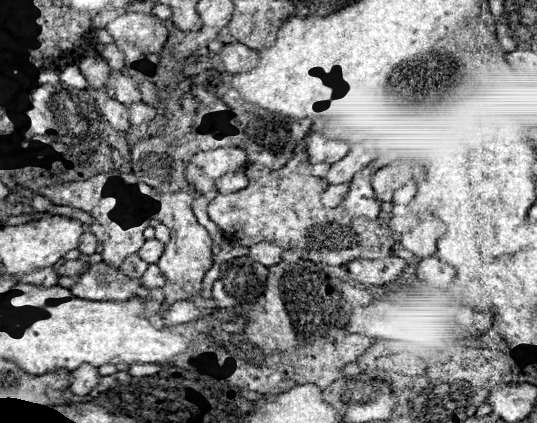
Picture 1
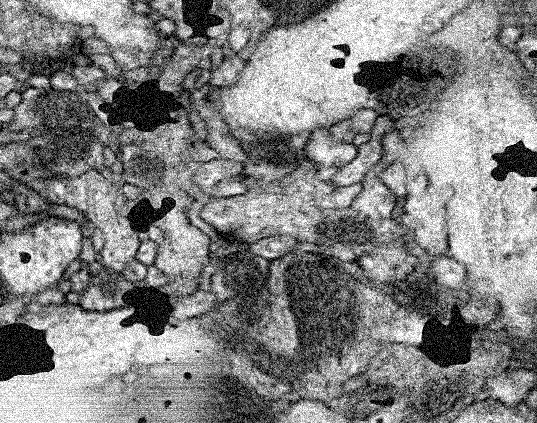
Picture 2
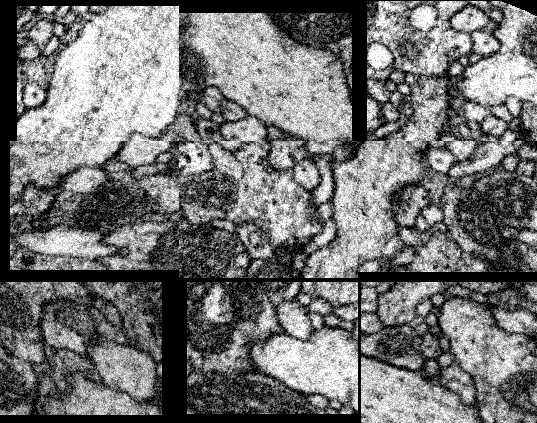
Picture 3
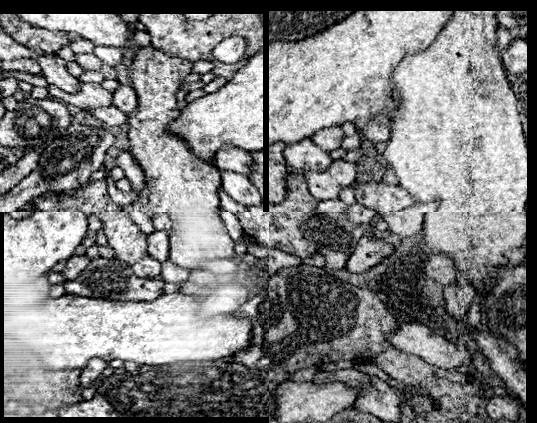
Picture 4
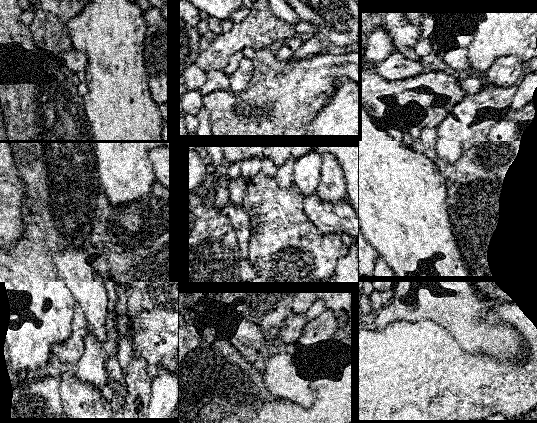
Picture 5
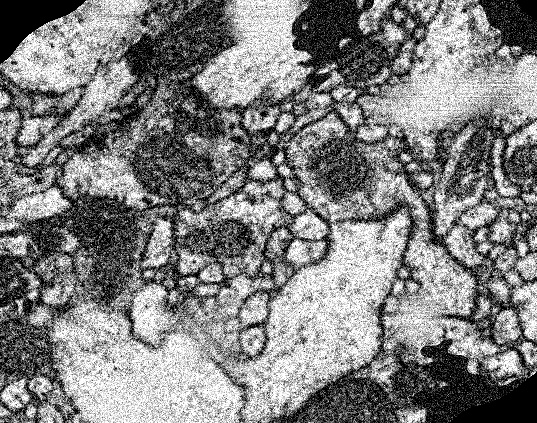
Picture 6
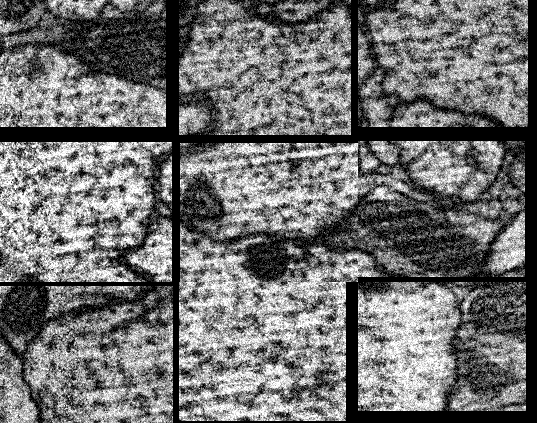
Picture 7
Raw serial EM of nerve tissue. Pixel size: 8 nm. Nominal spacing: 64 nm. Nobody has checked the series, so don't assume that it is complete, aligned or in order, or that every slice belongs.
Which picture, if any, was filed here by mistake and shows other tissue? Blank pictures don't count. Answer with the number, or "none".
7

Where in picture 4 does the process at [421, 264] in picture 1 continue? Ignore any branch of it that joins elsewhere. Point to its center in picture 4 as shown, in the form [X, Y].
[440, 267]

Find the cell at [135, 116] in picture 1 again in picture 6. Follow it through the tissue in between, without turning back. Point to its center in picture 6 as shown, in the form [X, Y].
[476, 216]

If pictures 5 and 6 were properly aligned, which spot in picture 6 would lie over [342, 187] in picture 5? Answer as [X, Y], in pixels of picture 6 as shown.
[313, 263]

